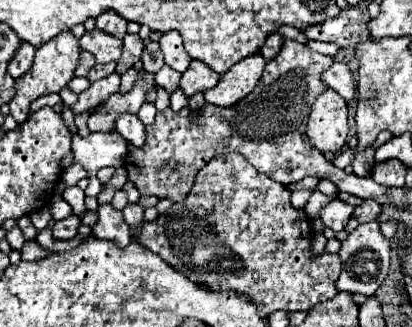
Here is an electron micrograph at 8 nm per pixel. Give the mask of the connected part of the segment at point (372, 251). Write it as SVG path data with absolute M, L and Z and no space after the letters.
M368 222L360 224L344 242L338 252L342 260L342 274L336 282L338 290L346 292L358 292L364 296L372 296L384 278L388 276L388 266L390 266L390 242L380 234L378 222Z

